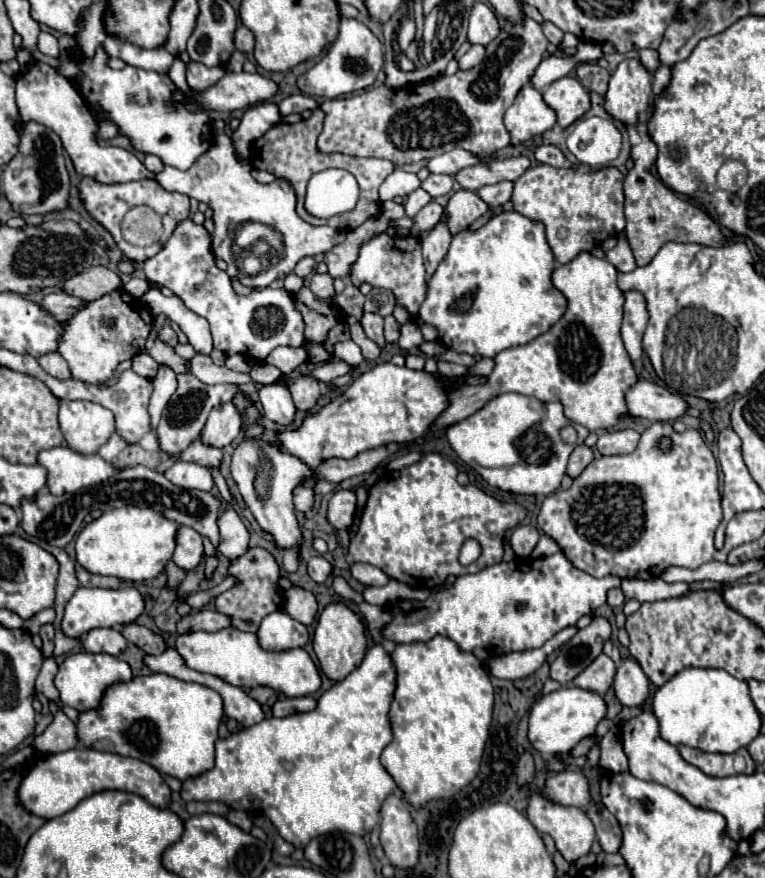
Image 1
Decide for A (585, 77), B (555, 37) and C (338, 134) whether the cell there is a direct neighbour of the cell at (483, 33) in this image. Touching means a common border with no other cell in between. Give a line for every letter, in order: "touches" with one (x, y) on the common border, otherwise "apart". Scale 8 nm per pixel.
A: apart
B: apart
C: touches (493, 39)

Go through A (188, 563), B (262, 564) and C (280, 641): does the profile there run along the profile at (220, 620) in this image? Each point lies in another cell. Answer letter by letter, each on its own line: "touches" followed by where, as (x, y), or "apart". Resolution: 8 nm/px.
A: apart
B: touches (226, 615)
C: apart

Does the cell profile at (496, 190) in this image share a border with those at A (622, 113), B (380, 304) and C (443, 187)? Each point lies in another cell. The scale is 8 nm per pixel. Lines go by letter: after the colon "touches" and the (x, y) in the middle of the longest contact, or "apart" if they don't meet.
A: apart
B: apart
C: apart

